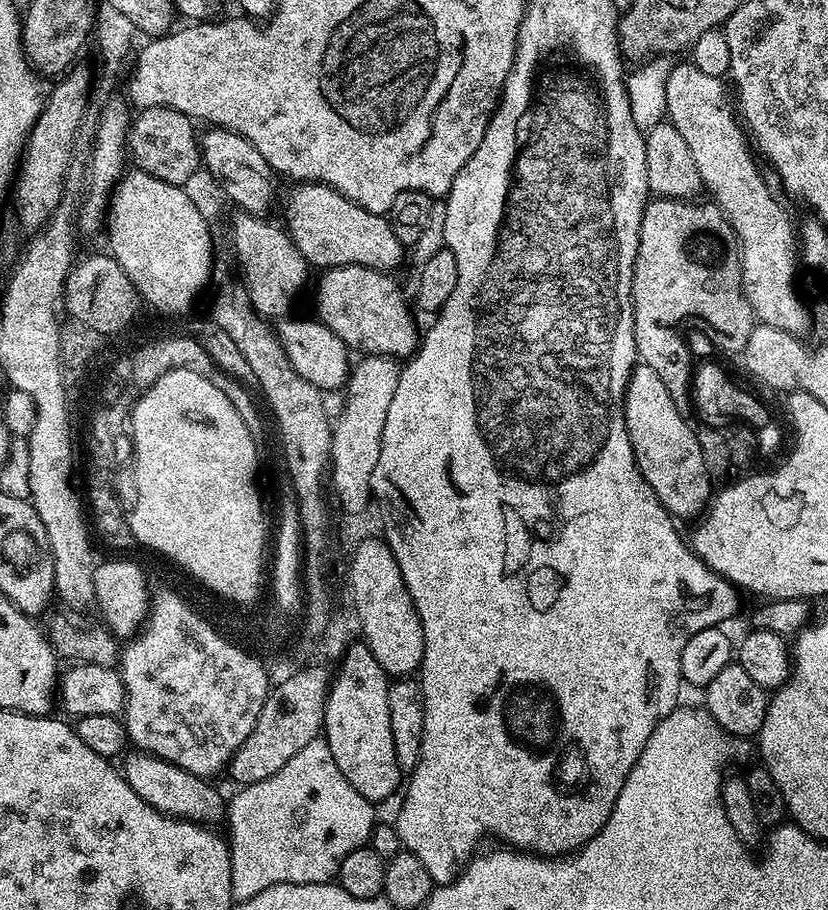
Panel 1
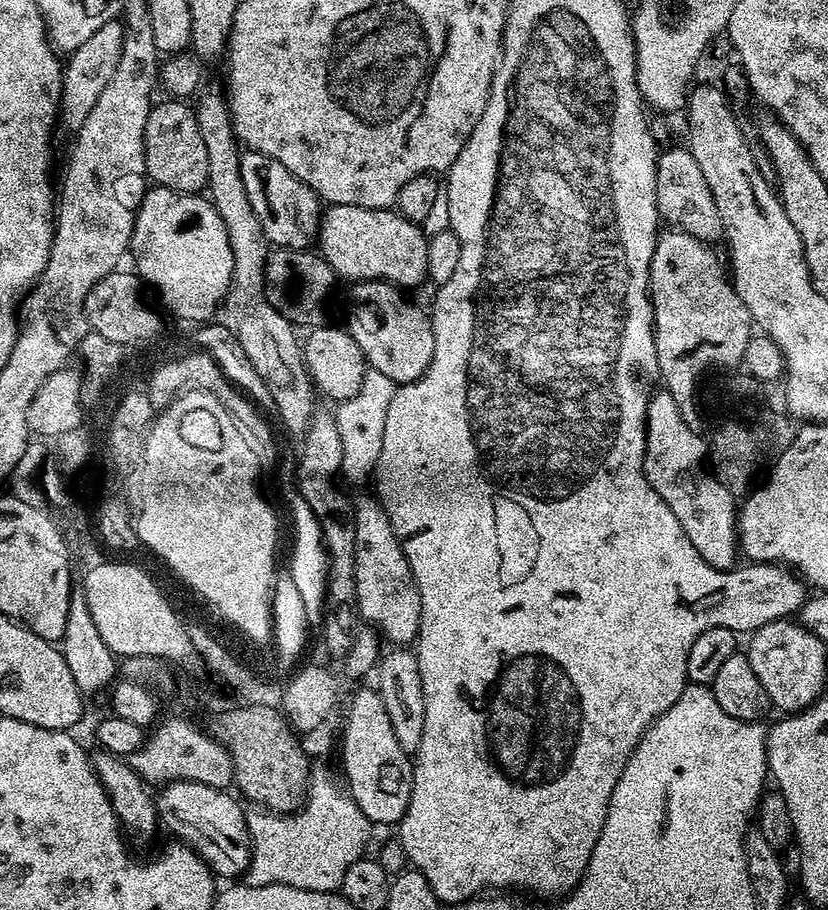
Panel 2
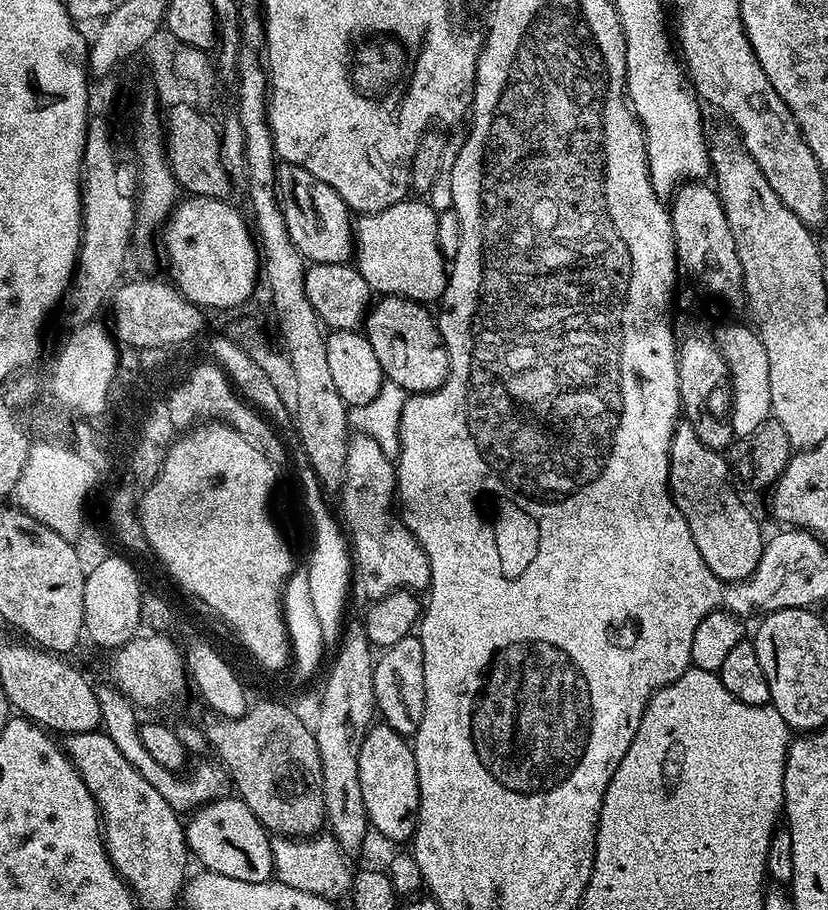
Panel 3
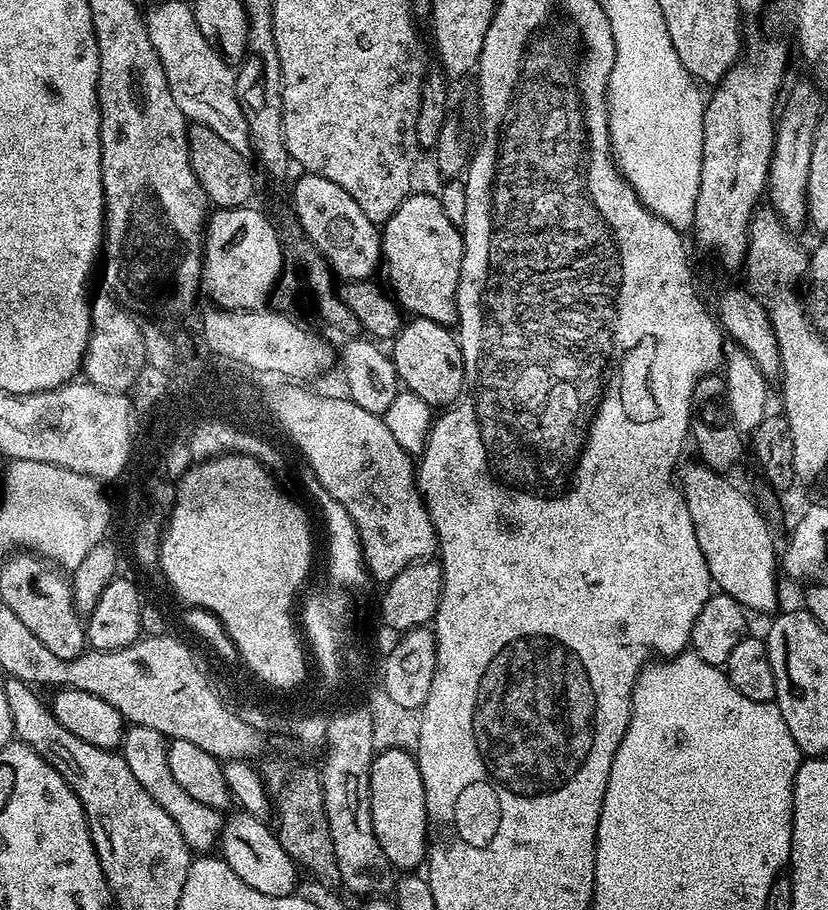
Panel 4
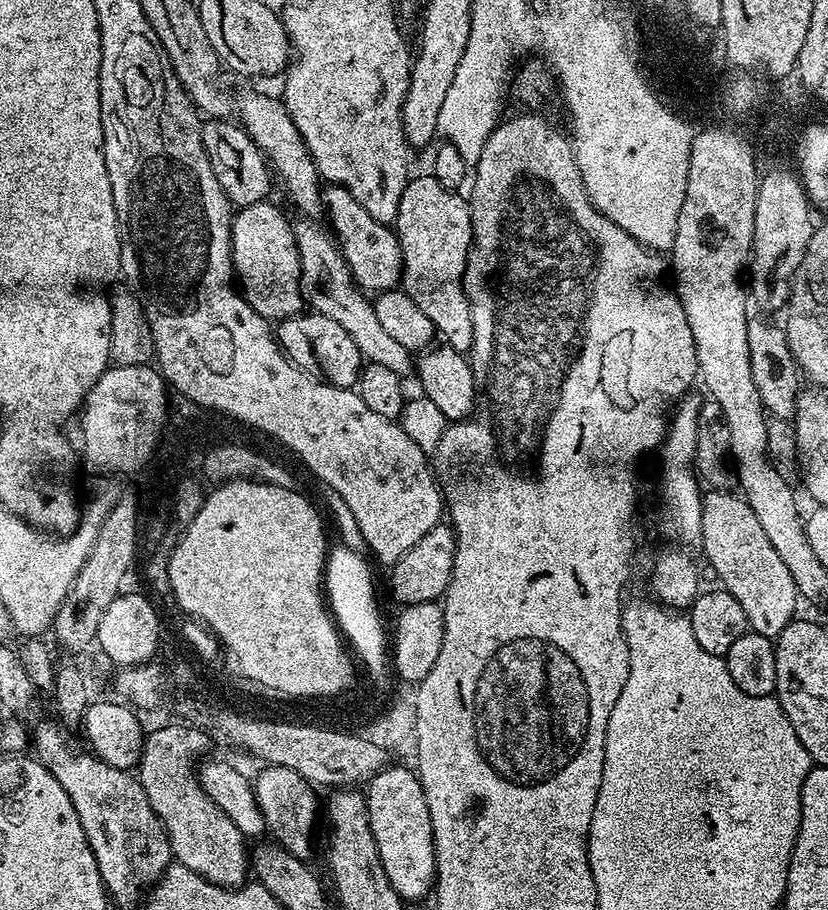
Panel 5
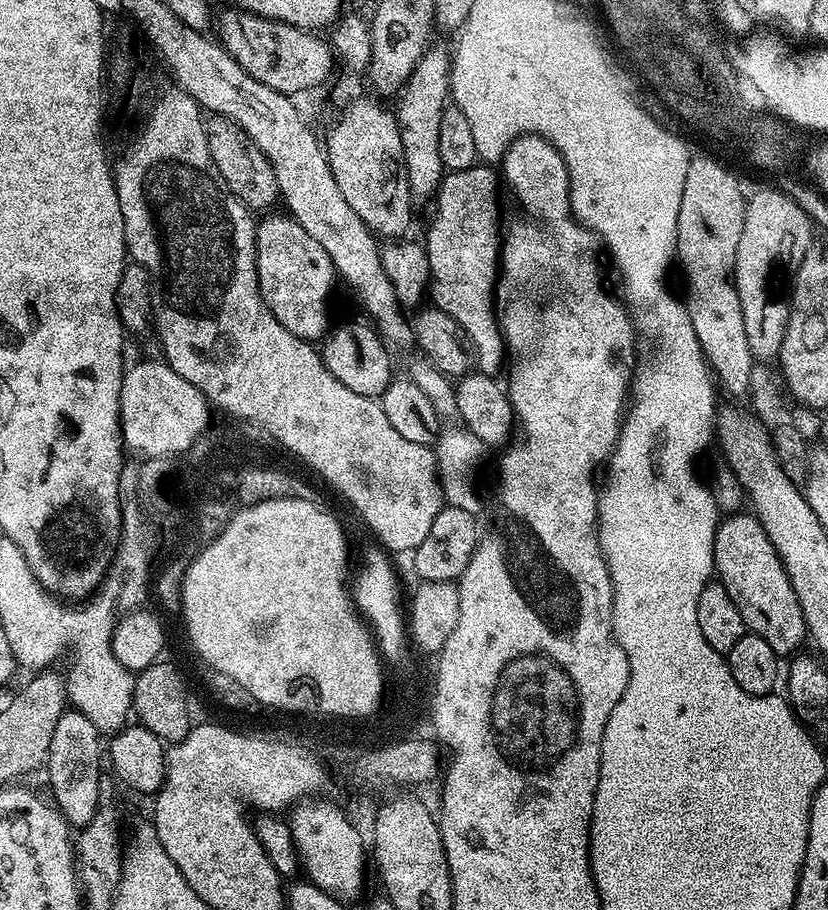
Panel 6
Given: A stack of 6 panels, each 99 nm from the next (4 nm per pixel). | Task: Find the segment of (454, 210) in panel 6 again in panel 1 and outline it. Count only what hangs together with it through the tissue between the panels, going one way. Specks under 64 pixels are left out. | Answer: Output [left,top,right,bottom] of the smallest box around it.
[283,182,406,270]

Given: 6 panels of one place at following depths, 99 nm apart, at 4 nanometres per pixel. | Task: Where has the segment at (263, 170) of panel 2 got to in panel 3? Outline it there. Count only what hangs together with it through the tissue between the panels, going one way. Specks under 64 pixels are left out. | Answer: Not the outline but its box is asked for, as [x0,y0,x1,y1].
[276,163,354,264]

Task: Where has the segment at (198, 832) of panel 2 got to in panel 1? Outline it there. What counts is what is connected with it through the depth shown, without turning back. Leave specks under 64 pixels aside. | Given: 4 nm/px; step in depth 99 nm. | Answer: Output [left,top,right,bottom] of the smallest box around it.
[122,750,226,825]

